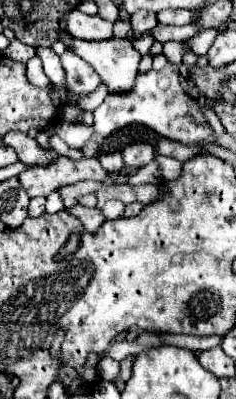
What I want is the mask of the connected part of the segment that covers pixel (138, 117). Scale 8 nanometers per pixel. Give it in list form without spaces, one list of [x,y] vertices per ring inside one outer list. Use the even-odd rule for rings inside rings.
[[[209,29],[209,31],[193,35],[187,41],[163,43],[163,54],[166,58],[171,55],[171,65],[167,65],[163,71],[151,69],[149,73],[139,73],[137,81],[135,81],[135,89],[129,91],[129,93],[107,95],[103,105],[93,111],[93,119],[95,119],[93,129],[99,135],[109,137],[113,131],[123,129],[127,125],[143,125],[143,127],[149,127],[151,131],[155,131],[157,135],[161,135],[165,139],[171,139],[171,141],[177,141],[177,143],[183,143],[183,145],[197,145],[197,143],[209,141],[211,135],[213,135],[213,129],[207,123],[199,101],[183,91],[181,77],[179,77],[179,65],[181,65],[183,55],[187,51],[193,51],[197,57],[207,55],[215,37],[217,37],[217,31]],[[166,46],[171,50],[166,50]]]

